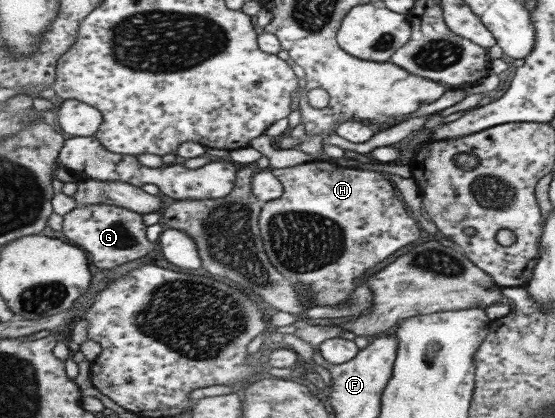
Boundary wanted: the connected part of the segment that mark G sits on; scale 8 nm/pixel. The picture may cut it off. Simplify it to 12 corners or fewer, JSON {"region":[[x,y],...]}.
{"region":[[79,206],[62,232],[101,270],[153,253],[143,214]]}

